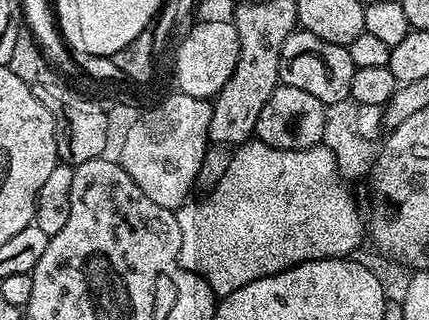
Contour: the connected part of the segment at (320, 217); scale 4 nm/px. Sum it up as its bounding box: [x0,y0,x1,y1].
[176,140,364,296]

